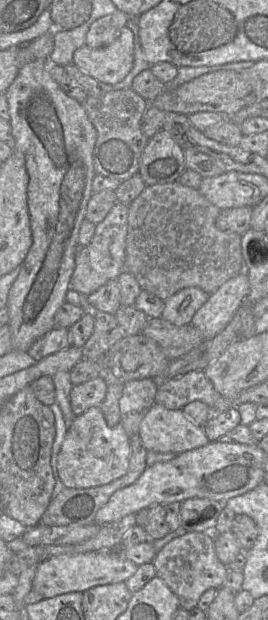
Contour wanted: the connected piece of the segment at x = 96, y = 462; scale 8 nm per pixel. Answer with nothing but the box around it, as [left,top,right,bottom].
[57,407,131,488]

